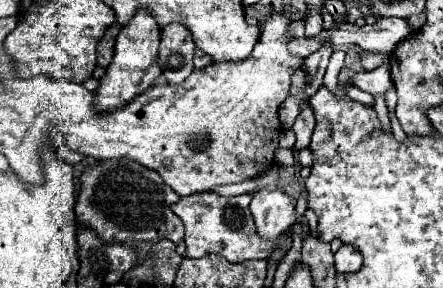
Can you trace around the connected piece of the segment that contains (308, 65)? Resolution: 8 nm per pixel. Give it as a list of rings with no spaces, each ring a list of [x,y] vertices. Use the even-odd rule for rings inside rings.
[[[321,44],[317,52],[313,52],[311,56],[305,58],[305,78],[307,78],[307,86],[305,86],[305,92],[309,94],[309,98],[315,94],[315,88],[321,86],[321,80],[323,80],[323,74],[325,74],[325,68],[327,68],[327,62],[333,54],[335,46],[329,46],[329,44]]]

